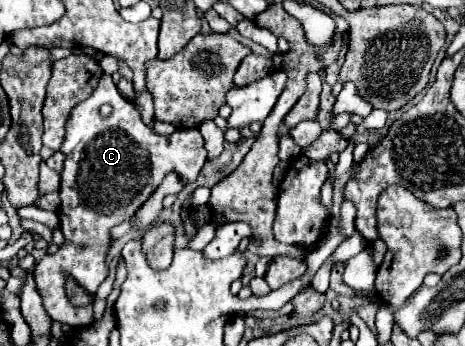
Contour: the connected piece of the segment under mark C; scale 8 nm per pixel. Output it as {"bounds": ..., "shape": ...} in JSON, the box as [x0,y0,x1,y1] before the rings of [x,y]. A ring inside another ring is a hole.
{"bounds":[34,75,206,327],"shape":[[[102,75],[94,93],[86,101],[76,105],[76,109],[72,109],[72,113],[68,117],[68,125],[66,125],[66,137],[64,137],[60,151],[66,155],[66,161],[64,161],[62,179],[60,179],[62,203],[60,203],[58,215],[60,215],[60,229],[62,229],[66,241],[62,243],[56,253],[44,255],[34,265],[34,277],[36,277],[38,289],[42,291],[40,295],[42,295],[44,309],[48,311],[48,315],[54,321],[60,321],[66,325],[84,327],[84,325],[92,323],[92,319],[94,319],[92,305],[74,307],[70,303],[70,299],[66,295],[66,277],[72,277],[88,295],[96,295],[96,289],[108,277],[108,265],[104,259],[112,245],[110,229],[120,225],[122,221],[130,219],[146,203],[146,199],[156,191],[156,187],[162,183],[166,173],[176,171],[176,173],[180,173],[180,177],[184,181],[194,181],[206,163],[206,149],[204,149],[204,139],[198,129],[176,129],[168,139],[154,133],[150,127],[144,125],[134,103],[130,103],[128,99],[118,95],[118,89],[116,89],[112,77]],[[102,103],[108,103],[112,107],[112,113],[108,117],[102,117],[98,113],[98,107]]]}

